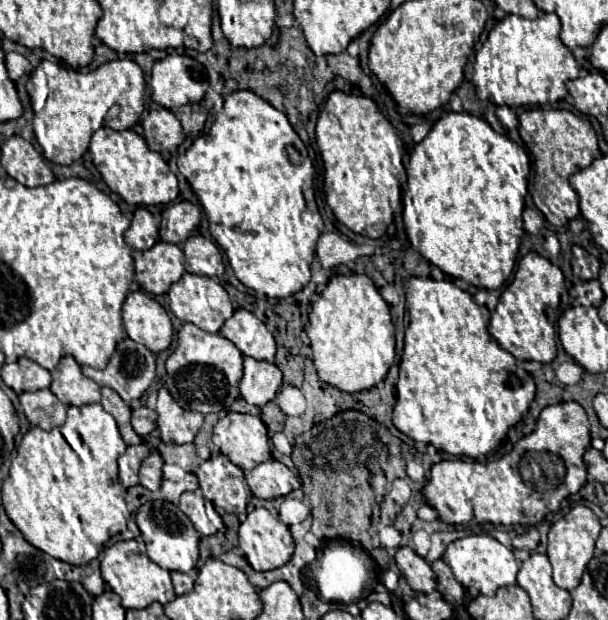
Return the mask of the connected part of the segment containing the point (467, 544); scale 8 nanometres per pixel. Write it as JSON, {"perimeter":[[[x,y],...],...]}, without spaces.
{"perimeter":[[[488,534],[466,536],[466,538],[450,542],[448,548],[446,548],[446,554],[444,554],[444,562],[448,562],[448,566],[452,568],[456,580],[464,588],[476,588],[484,596],[496,594],[496,590],[500,586],[516,584],[518,562],[516,562],[512,550],[506,548],[504,544],[500,544],[496,538],[492,538]]]}

